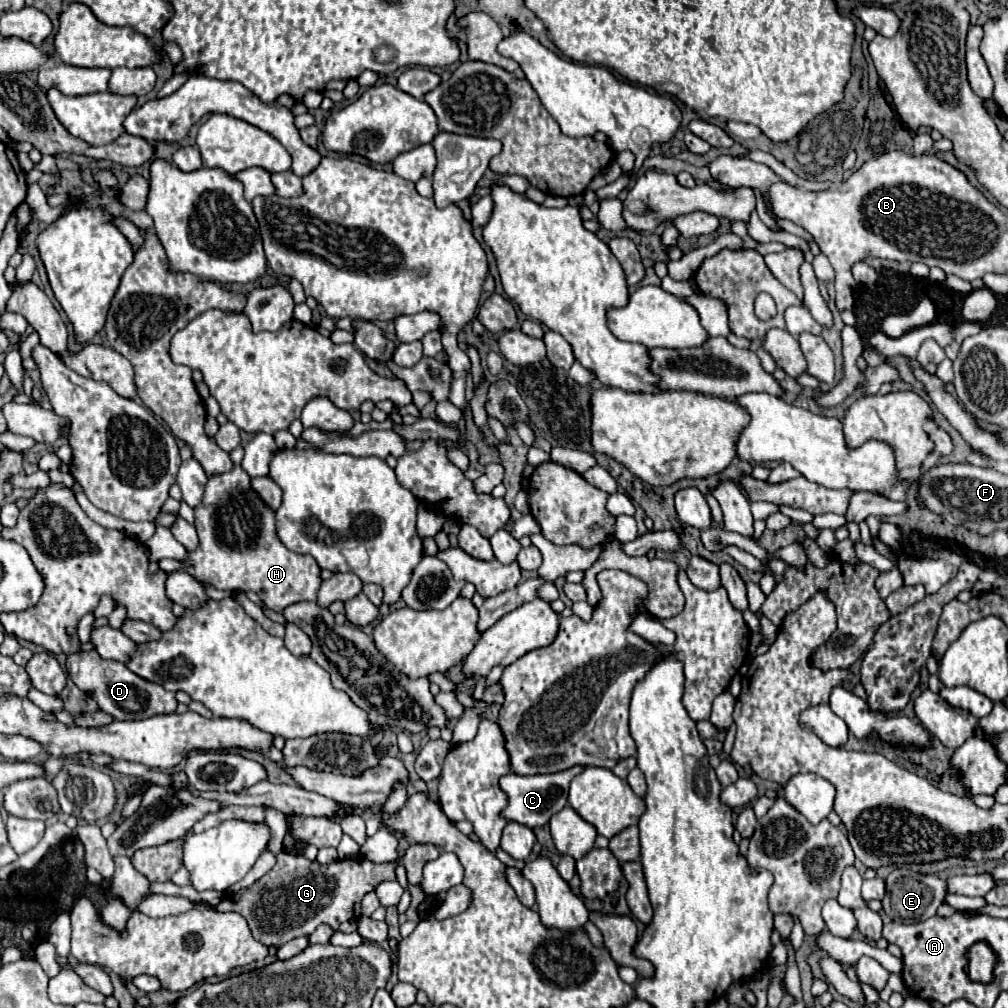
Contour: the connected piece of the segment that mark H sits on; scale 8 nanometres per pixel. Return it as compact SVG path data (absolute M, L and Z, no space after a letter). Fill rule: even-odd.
M236 447L230 453L234 467L226 473L210 477L206 483L202 507L194 509L198 531L198 547L188 551L188 561L162 559L162 571L186 571L196 581L208 583L214 589L256 591L266 607L282 613L284 607L298 601L316 601L322 585L320 567L310 555L300 555L284 547L276 535L274 509L260 503L260 495L252 491L250 475L240 467L244 449Z

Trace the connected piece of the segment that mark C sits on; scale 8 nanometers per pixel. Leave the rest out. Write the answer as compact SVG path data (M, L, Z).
M570 767L568 771L558 771L558 773L548 773L548 775L530 775L530 777L522 777L516 773L508 773L500 779L500 789L508 793L508 807L502 811L502 815L508 821L516 821L520 825L526 827L540 827L546 825L550 821L550 817L554 813L558 813L562 807L566 807L564 799L568 795L568 787L570 781L584 771L584 767Z

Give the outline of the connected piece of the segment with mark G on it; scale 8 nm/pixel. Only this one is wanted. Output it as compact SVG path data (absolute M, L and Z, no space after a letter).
M231 805L217 813L206 815L194 825L192 831L203 832L230 819L268 823L272 832L267 850L275 854L276 865L260 881L256 881L256 885L234 895L234 903L232 903L234 905L232 911L248 919L254 939L266 947L278 949L300 935L310 935L322 923L328 923L332 929L338 929L338 925L344 921L356 921L360 917L362 897L380 885L380 869L388 869L388 879L390 879L390 863L376 865L368 859L352 857L342 861L338 859L330 865L320 865L316 861L314 863L308 861L302 855L296 857L294 853L284 850L282 841L288 828L286 815L270 807L264 809L264 807Z

